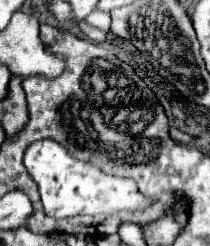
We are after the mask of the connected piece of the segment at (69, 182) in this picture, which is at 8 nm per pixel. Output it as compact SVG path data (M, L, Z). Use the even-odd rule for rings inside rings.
M53 139L35 141L25 151L25 167L29 175L37 181L45 213L53 219L75 217L75 215L97 215L97 213L115 213L121 209L143 209L143 199L139 199L139 189L131 179L113 177L91 163L73 159L65 147Z

